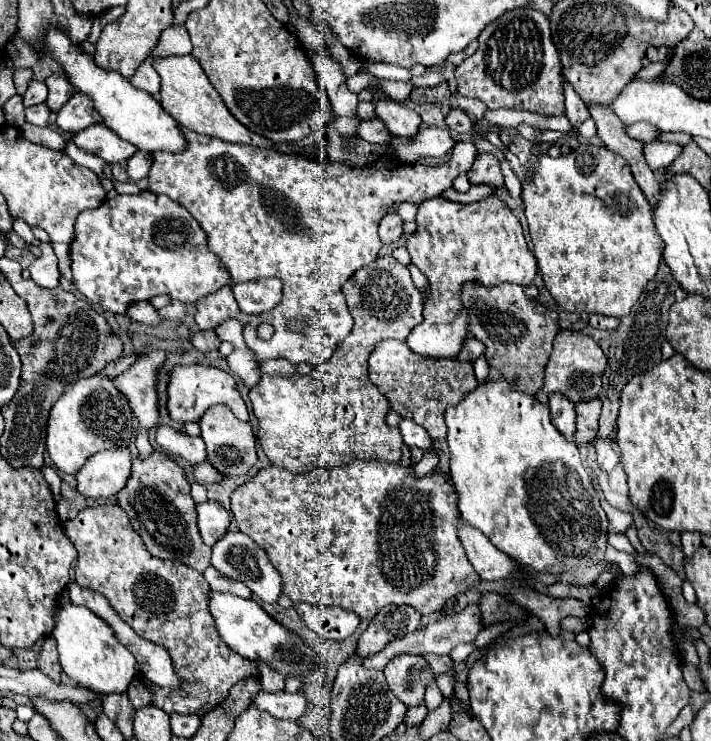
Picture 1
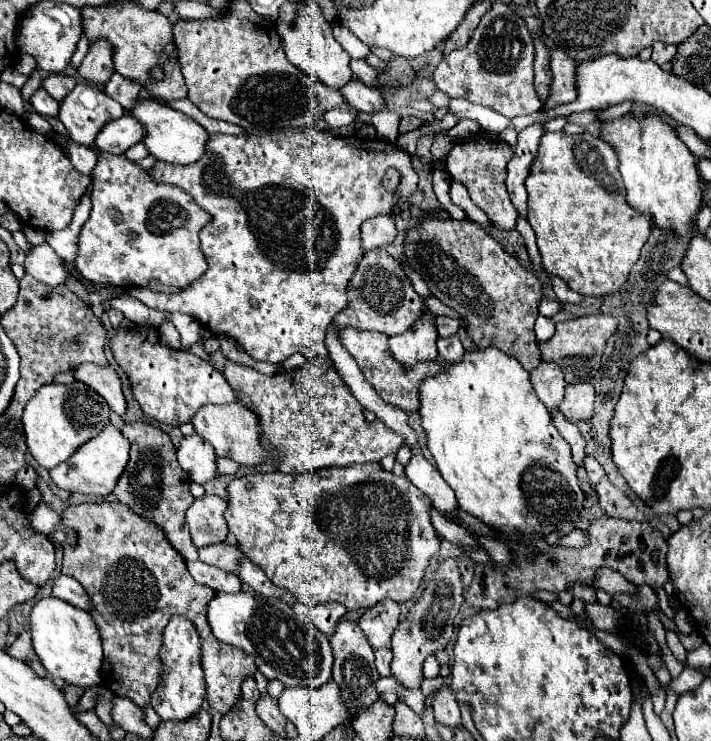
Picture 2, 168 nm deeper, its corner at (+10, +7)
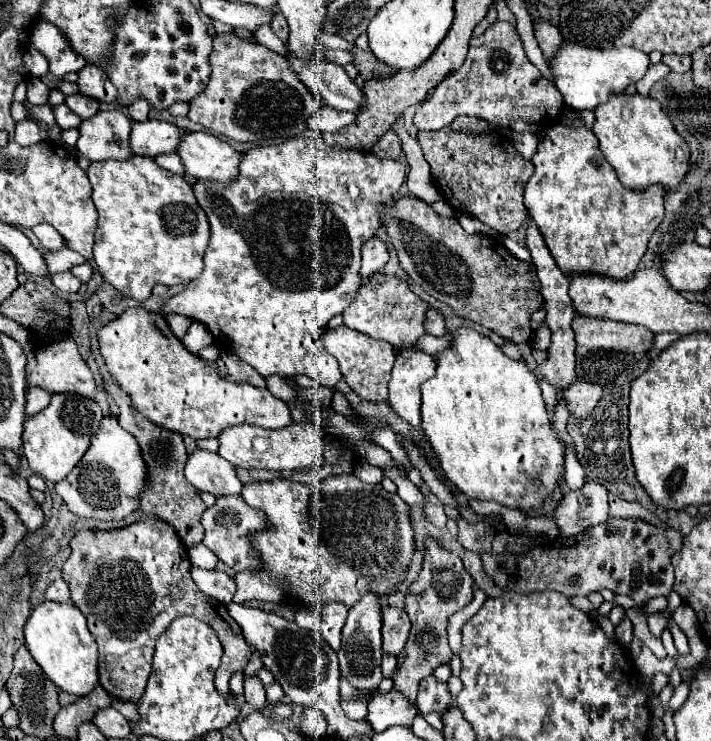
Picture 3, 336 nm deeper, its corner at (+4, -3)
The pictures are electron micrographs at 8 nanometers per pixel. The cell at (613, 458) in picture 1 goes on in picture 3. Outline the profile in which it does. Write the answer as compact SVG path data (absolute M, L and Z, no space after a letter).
M587 481L581 489L569 491L557 505L553 519L563 537L577 535L587 527L607 521L607 489L601 483Z

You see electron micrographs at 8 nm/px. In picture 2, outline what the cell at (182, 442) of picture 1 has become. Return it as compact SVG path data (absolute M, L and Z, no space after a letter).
M199 435L181 439L181 445L177 449L177 461L195 483L211 483L219 477L215 449Z

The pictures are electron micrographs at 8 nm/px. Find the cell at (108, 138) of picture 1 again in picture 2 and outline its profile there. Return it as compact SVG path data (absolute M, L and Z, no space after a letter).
M123 115L121 119L109 121L101 129L101 133L95 139L95 147L105 153L121 155L129 147L141 143L143 139L145 139L145 127L135 117Z

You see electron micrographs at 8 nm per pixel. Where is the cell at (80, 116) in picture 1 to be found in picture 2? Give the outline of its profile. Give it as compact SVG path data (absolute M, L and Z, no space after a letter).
M77 83L75 89L61 101L59 117L69 137L79 145L93 145L97 133L113 119L123 117L125 109L113 101L105 91L87 83Z

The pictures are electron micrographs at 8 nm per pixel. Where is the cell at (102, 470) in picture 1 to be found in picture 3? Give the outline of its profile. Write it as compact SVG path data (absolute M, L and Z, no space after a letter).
M105 417L103 425L99 427L99 435L95 435L95 439L91 439L91 447L89 447L87 455L83 455L83 459L79 461L79 467L75 467L63 481L59 481L55 485L55 491L67 503L69 511L77 513L79 517L93 517L93 519L105 519L105 521L109 521L109 519L123 519L131 511L139 509L137 495L145 487L143 475L145 475L145 467L143 467L141 451L139 451L139 445L137 445L135 437L131 433L127 433L117 423L117 419Z

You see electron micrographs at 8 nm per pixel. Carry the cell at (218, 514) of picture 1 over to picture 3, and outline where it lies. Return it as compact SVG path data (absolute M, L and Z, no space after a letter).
M225 495L225 497L217 497L217 503L213 507L209 507L203 517L201 517L201 525L205 529L205 539L203 545L209 547L225 565L233 567L235 571L243 571L243 569L257 569L259 565L259 555L257 551L249 545L247 535L251 531L259 531L265 527L263 521L263 513L255 511L251 507L247 507L247 503L243 501L241 495Z

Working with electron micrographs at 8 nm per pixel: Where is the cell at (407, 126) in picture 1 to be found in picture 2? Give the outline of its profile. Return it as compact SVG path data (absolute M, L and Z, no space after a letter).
M351 79L343 85L343 89L339 89L339 93L345 97L347 105L351 105L357 111L381 111L383 109L383 99L381 93L377 89L369 89L367 85L363 85L357 79Z

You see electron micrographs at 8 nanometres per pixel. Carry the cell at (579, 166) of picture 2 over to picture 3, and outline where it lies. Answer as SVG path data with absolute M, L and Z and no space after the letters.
M553 125L533 155L535 173L525 185L525 207L537 223L555 263L565 275L605 275L625 281L647 251L653 231L663 221L661 187L627 191L603 157L591 129Z

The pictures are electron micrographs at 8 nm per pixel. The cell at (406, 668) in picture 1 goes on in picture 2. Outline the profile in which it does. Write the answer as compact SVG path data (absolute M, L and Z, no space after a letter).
M377 649L375 651L375 665L377 665L377 671L381 677L387 677L391 675L391 659L393 659L393 653L391 649Z

